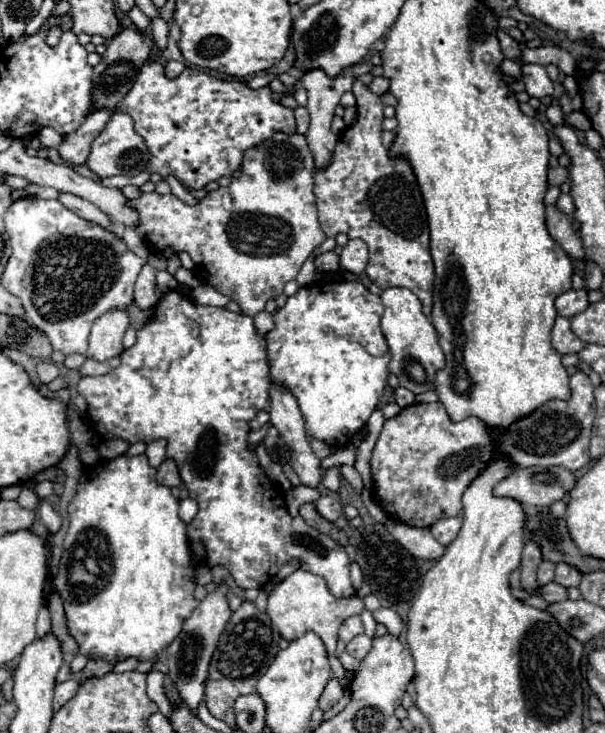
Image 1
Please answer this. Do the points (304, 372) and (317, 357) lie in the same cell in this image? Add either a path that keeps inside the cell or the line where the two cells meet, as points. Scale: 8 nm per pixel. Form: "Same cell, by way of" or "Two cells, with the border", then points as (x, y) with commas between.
Same cell, by way of (311, 364)

